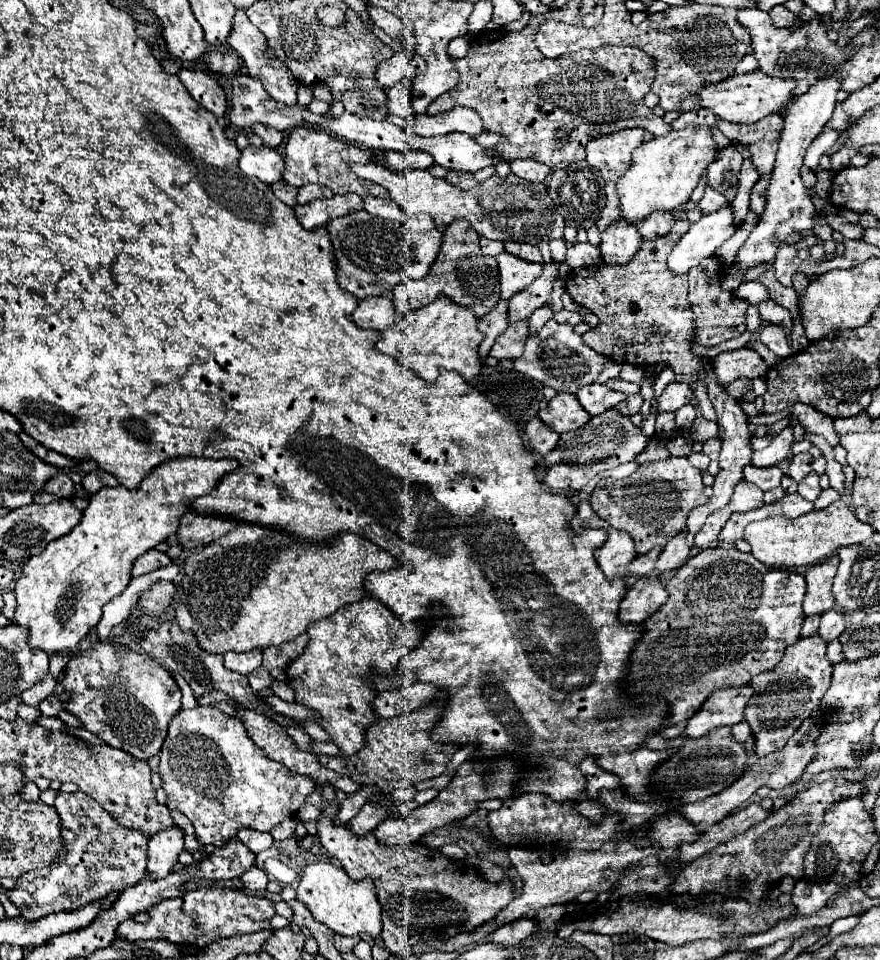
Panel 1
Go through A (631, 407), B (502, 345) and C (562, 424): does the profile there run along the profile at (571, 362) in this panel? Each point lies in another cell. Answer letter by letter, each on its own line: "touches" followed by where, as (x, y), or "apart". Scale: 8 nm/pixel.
A: apart
B: touches (523, 349)
C: touches (566, 392)

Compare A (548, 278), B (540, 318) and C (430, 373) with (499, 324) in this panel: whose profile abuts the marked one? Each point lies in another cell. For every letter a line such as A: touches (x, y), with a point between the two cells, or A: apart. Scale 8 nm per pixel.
A: touches (507, 312)
B: apart
C: touches (481, 341)

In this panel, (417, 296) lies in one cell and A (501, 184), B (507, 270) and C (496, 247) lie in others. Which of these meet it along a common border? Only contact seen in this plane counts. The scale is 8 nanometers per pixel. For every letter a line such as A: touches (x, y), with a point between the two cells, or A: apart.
A: touches (469, 224)
B: touches (498, 278)
C: touches (482, 250)

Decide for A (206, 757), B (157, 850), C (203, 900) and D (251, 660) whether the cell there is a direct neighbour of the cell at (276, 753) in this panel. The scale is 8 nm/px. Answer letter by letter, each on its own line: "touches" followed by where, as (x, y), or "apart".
A: touches (272, 758)
B: apart
C: apart
D: apart

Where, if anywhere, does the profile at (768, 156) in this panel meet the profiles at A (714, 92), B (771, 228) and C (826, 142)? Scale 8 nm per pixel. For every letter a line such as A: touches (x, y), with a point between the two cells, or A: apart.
A: touches (746, 123)
B: touches (778, 145)
C: apart

